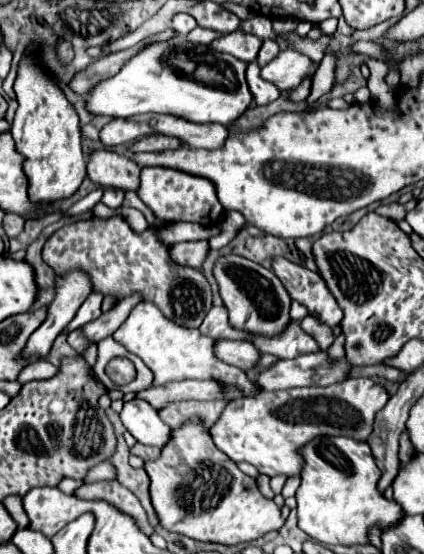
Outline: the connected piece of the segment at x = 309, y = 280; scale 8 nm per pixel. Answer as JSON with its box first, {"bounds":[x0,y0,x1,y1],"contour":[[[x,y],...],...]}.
{"bounds":[272,258,344,328],"contour":[[[274,258],[272,272],[282,280],[290,298],[306,306],[312,316],[316,316],[320,322],[326,322],[330,328],[340,326],[344,312],[318,272],[302,268],[286,258]]]}

